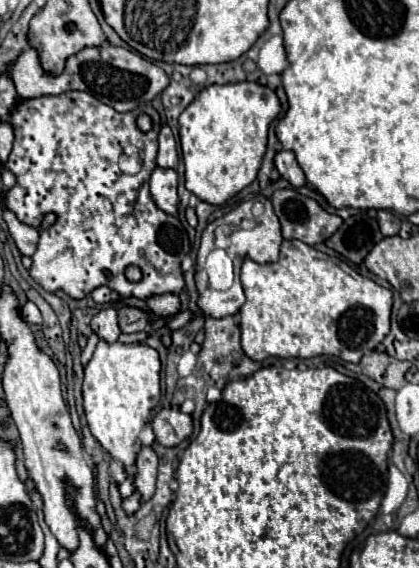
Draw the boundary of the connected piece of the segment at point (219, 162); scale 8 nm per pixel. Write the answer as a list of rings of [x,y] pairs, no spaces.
[[[243,81],[203,87],[179,117],[185,187],[201,201],[223,205],[253,183],[267,149],[269,125],[279,111],[279,99],[267,85]]]

